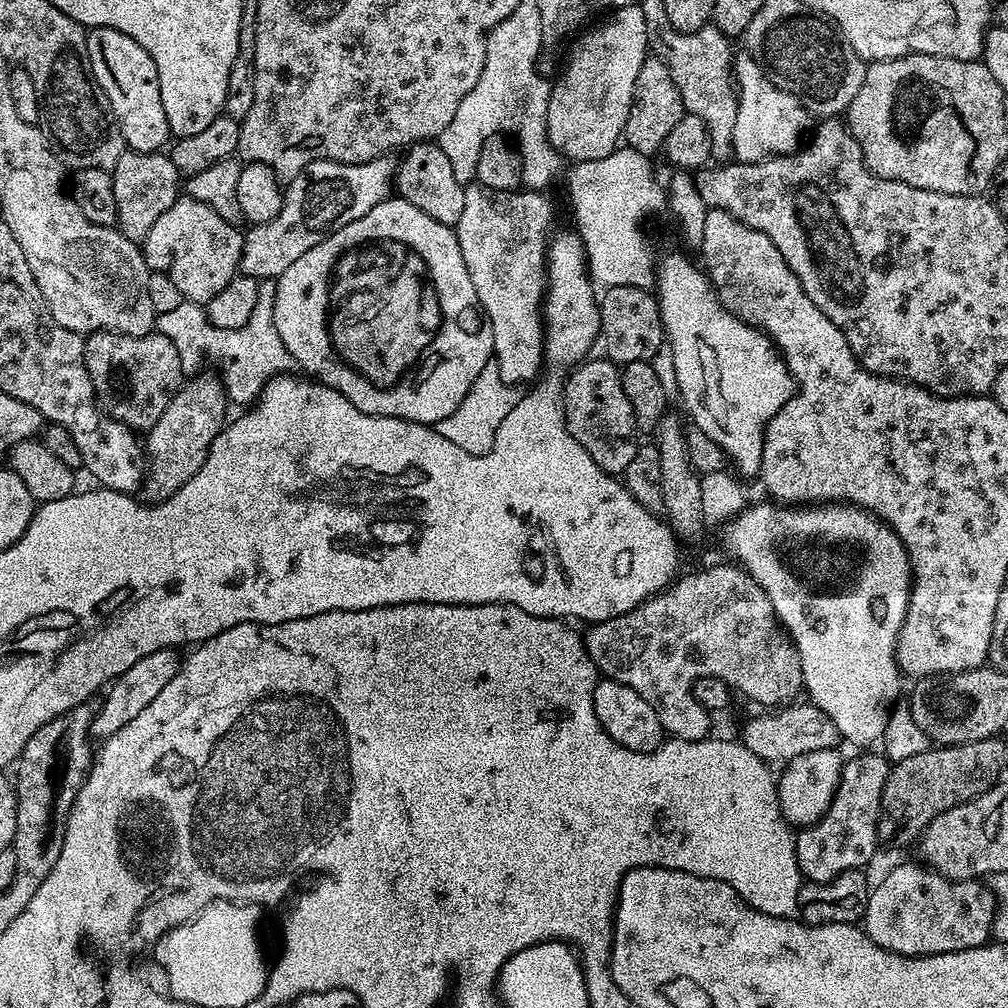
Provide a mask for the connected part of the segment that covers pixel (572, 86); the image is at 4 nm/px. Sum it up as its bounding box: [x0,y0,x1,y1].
[544,3,650,162]

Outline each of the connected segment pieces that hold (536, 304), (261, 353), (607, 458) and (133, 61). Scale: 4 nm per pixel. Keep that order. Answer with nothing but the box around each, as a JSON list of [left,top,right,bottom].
[[454,183,553,386],[157,280,295,406],[564,358,638,474],[86,28,170,152]]

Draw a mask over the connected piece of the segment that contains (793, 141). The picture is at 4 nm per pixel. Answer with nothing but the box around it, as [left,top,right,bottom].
[732,54,810,163]

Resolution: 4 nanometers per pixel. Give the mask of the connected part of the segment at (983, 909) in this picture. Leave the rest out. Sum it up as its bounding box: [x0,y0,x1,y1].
[862,863,996,956]

